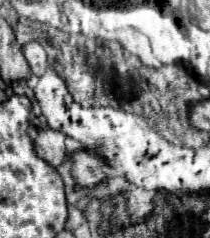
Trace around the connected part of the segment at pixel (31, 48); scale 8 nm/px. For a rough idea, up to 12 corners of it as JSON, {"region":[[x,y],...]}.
{"region":[[39,42],[23,46],[23,54],[35,76],[47,70],[47,54]]}

